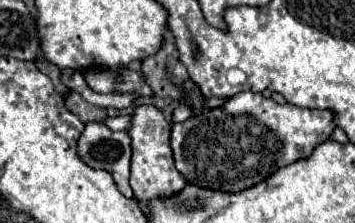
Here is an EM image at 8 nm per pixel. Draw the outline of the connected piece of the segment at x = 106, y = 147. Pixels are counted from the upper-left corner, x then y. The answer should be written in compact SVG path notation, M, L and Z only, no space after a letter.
M86 123L78 139L78 153L94 169L104 169L112 175L120 193L134 199L130 189L130 139L126 131L110 131L104 123Z

